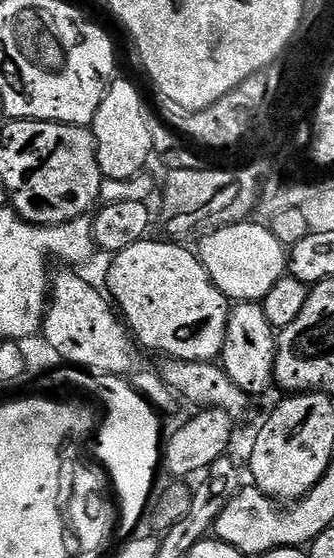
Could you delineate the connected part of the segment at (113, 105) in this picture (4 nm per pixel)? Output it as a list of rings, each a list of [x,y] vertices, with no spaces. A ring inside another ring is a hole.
[[[116,78],[107,89],[107,95],[97,109],[93,124],[97,161],[101,165],[104,179],[128,179],[140,174],[151,159],[151,146],[155,139],[151,136],[151,123],[143,108],[139,91],[127,79]]]

